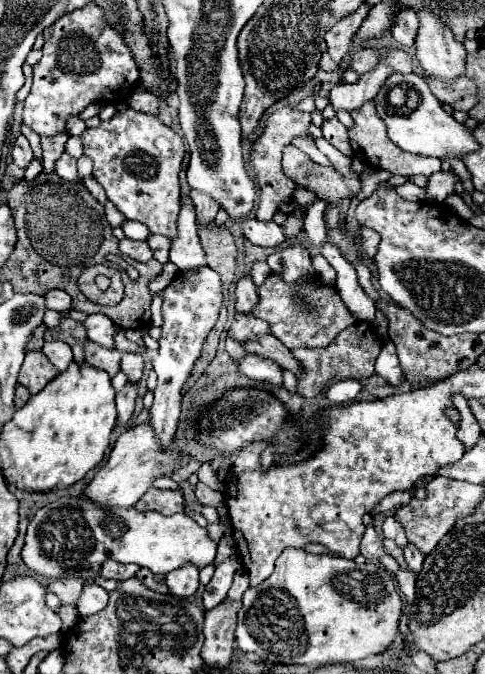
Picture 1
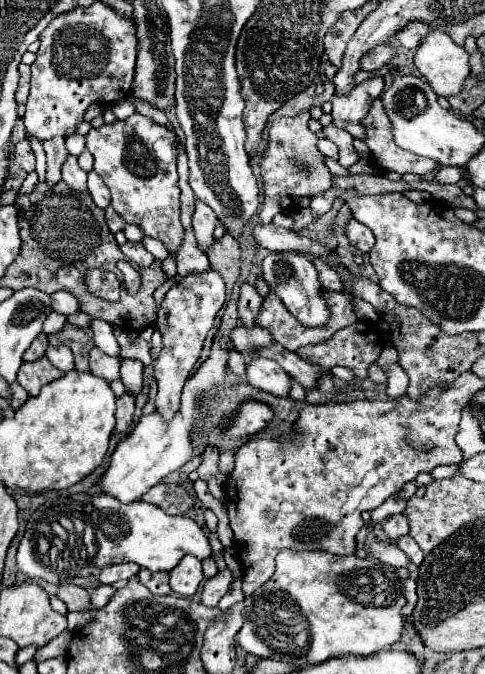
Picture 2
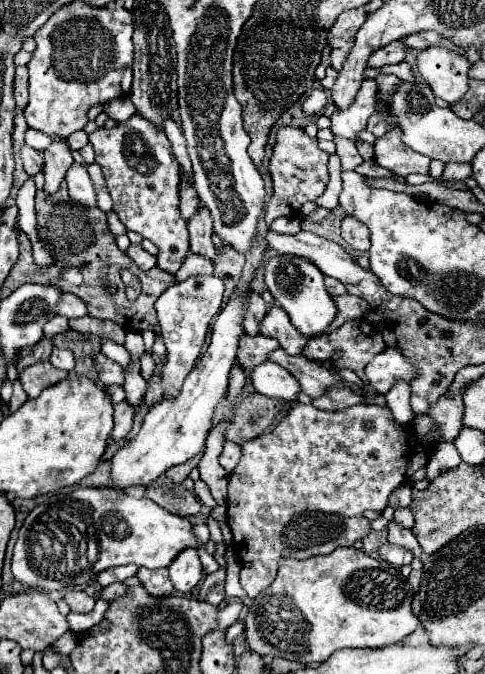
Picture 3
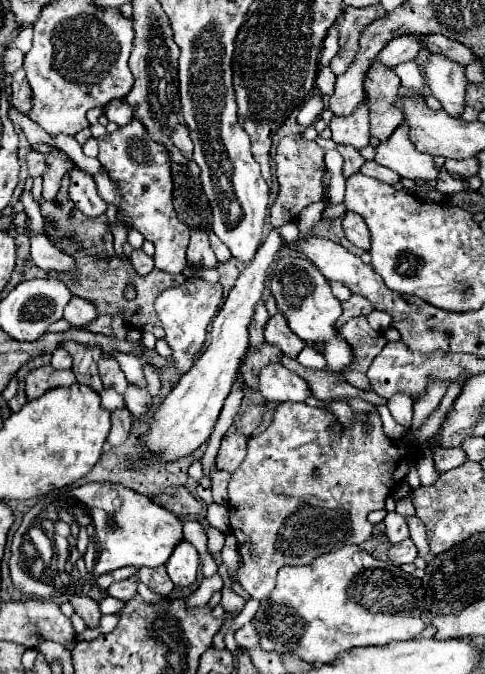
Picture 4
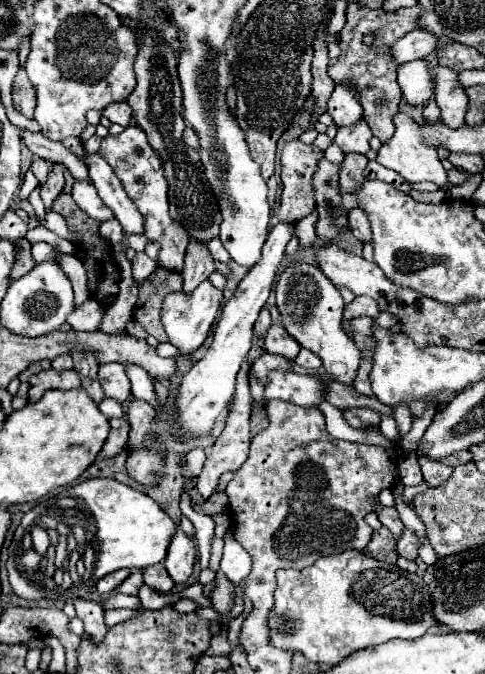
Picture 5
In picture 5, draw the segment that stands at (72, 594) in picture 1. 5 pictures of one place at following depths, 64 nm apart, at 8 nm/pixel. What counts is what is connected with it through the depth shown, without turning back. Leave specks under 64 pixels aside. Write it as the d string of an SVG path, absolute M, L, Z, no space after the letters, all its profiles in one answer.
M78 598L78 600L74 600L74 608L76 608L76 616L84 622L84 632L90 636L90 642L100 644L108 634L102 604Z

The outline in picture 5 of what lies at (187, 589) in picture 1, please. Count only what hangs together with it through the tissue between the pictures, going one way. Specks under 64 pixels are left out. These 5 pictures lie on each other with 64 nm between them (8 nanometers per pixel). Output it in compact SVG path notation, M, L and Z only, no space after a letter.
M176 530L172 542L168 546L168 554L164 558L164 566L174 582L186 582L194 570L196 562L196 548L192 538L184 530Z

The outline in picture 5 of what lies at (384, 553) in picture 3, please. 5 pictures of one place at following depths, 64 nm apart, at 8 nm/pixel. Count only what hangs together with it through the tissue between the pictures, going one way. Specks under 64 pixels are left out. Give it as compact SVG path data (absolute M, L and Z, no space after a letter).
M406 526L404 532L402 532L402 536L400 536L400 540L398 540L396 550L398 550L400 556L404 556L404 558L408 558L408 560L416 560L420 544L422 544L422 538L420 538L414 530L410 530L410 528Z

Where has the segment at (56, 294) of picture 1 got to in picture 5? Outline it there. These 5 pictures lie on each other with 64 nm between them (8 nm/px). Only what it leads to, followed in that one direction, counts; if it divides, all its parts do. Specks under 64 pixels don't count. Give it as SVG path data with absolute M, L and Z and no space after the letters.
M92 298L92 300L84 302L82 306L76 306L68 324L72 324L72 328L76 332L96 332L96 330L100 330L102 318L104 318L104 308L100 306L98 300Z

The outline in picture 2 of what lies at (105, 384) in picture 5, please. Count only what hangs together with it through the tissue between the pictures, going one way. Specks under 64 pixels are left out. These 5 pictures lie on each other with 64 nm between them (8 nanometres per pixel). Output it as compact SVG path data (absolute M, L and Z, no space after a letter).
M100 348L90 350L90 370L92 374L104 378L106 382L120 380L120 360L106 356Z

